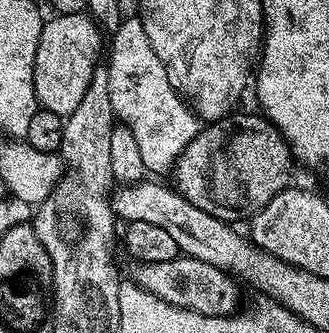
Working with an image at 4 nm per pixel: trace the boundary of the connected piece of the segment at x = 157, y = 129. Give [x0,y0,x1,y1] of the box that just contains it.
[107,16,202,175]

